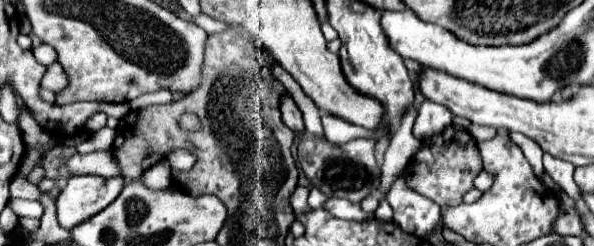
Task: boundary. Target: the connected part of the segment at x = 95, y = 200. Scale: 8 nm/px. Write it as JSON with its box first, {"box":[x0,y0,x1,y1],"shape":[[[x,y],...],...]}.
{"box":[57,176,123,230],"shape":[[[71,176],[67,186],[57,196],[57,222],[61,228],[71,230],[89,220],[107,204],[111,204],[123,188],[123,178],[101,176]]]}

